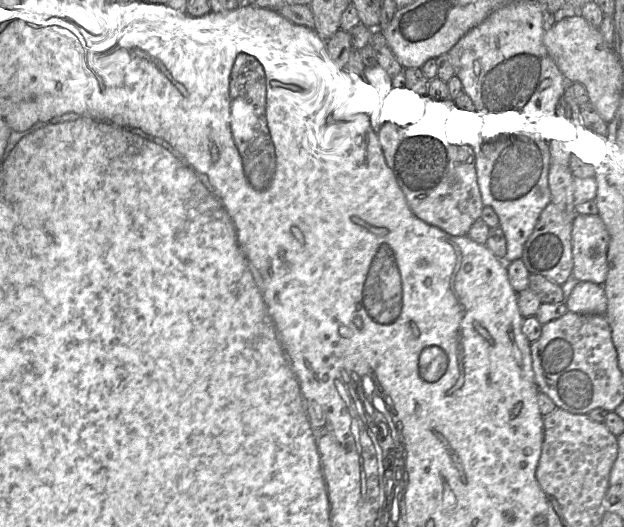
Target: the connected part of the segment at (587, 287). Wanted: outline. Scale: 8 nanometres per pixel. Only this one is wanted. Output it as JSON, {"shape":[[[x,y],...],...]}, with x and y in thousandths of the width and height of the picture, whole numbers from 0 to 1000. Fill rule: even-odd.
{"shape":[[[928,533],[905,569],[905,579],[918,594],[968,598],[974,584],[974,567],[965,541]]]}

